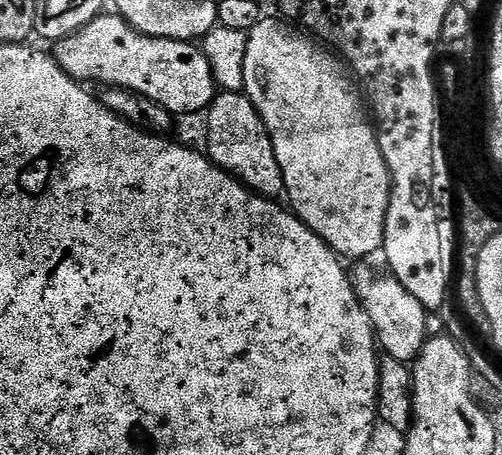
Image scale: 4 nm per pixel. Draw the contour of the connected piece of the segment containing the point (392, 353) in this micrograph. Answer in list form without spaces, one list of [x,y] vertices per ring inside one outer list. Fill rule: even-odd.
[[[368,267],[353,270],[351,272],[352,288],[356,290],[356,295],[368,314],[379,350],[385,356],[396,358],[400,363],[415,364],[416,359],[420,356],[420,351],[430,338],[429,312],[424,310],[424,306],[416,297],[410,297],[410,293],[406,293],[404,286],[391,273],[383,274],[379,275],[378,272],[371,271]]]

